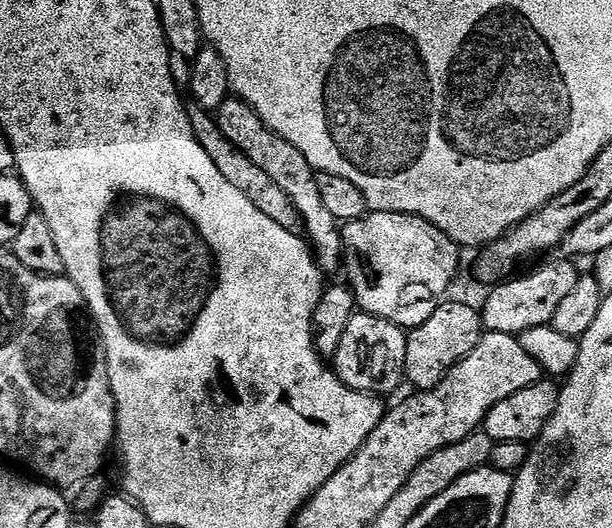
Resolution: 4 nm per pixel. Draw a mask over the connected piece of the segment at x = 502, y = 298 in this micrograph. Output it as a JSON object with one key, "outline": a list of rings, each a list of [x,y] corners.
{"outline":[[[556,259],[550,265],[545,265],[542,269],[537,269],[534,273],[529,273],[526,277],[522,275],[514,276],[512,279],[506,279],[490,288],[485,297],[485,306],[480,306],[482,326],[491,333],[512,333],[519,335],[523,331],[531,331],[531,327],[543,327],[549,324],[551,315],[555,315],[555,310],[559,308],[559,303],[575,287],[579,276],[579,270],[576,269],[574,262],[569,259]]]}

